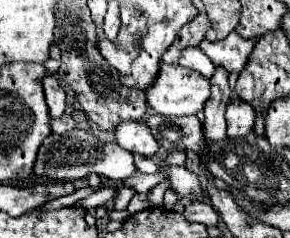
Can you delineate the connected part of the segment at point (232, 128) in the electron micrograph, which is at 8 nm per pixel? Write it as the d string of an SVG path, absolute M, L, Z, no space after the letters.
M235 94L231 96L231 102L227 104L225 118L227 118L229 138L245 138L247 134L253 132L253 124L255 124L253 106L249 106L247 102L241 102Z

